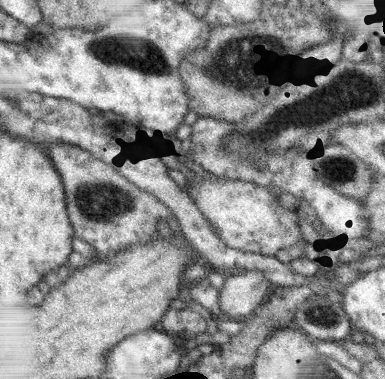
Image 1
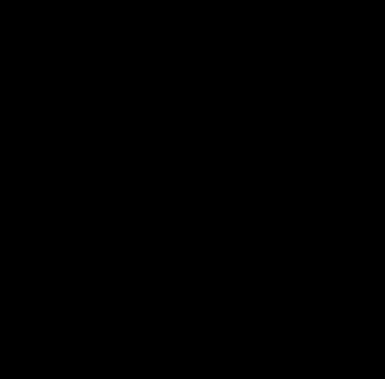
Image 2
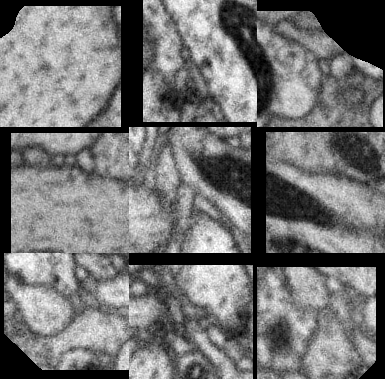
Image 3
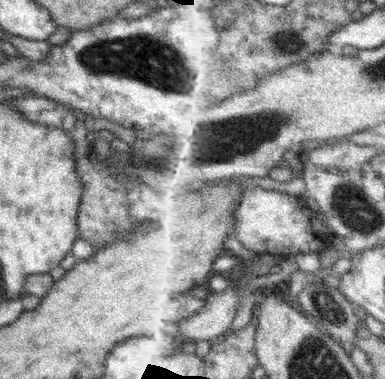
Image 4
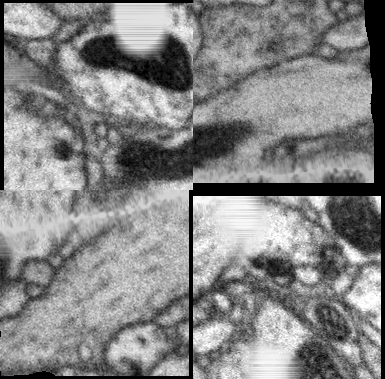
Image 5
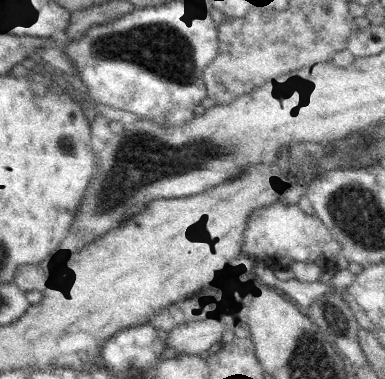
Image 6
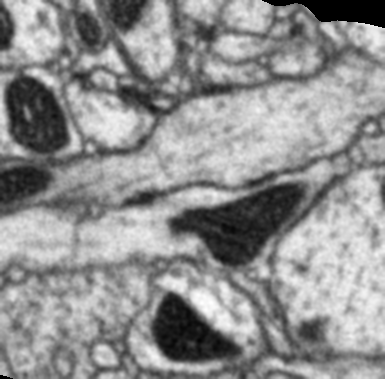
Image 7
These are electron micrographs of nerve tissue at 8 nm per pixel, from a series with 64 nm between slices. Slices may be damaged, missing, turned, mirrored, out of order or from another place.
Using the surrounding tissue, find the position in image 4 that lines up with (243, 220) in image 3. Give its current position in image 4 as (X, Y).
(256, 165)

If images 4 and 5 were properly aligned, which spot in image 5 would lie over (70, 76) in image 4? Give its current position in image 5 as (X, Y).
(68, 73)

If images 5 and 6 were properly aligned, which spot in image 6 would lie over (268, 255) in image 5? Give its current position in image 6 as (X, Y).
(267, 250)

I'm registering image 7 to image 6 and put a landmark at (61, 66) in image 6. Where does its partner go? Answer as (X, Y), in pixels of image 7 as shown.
(286, 344)

